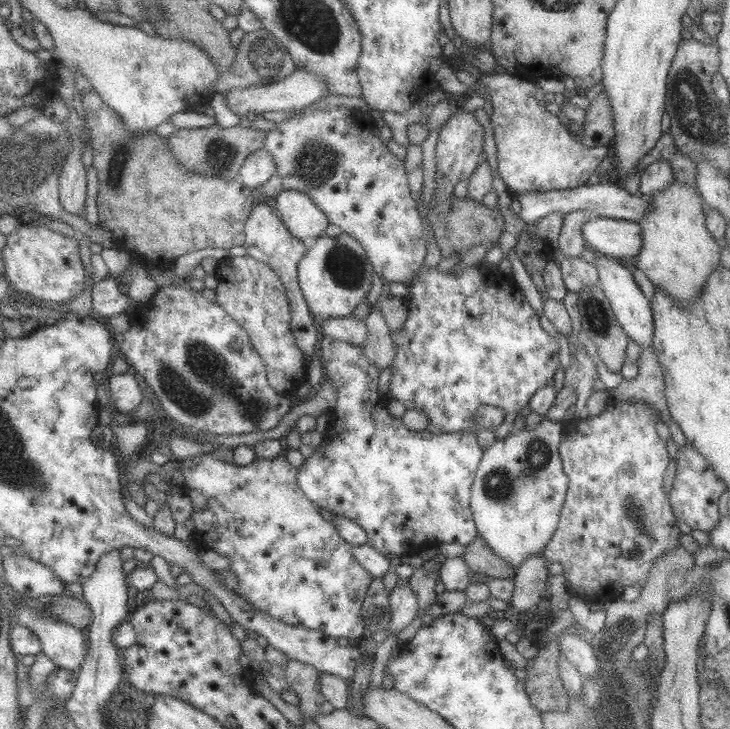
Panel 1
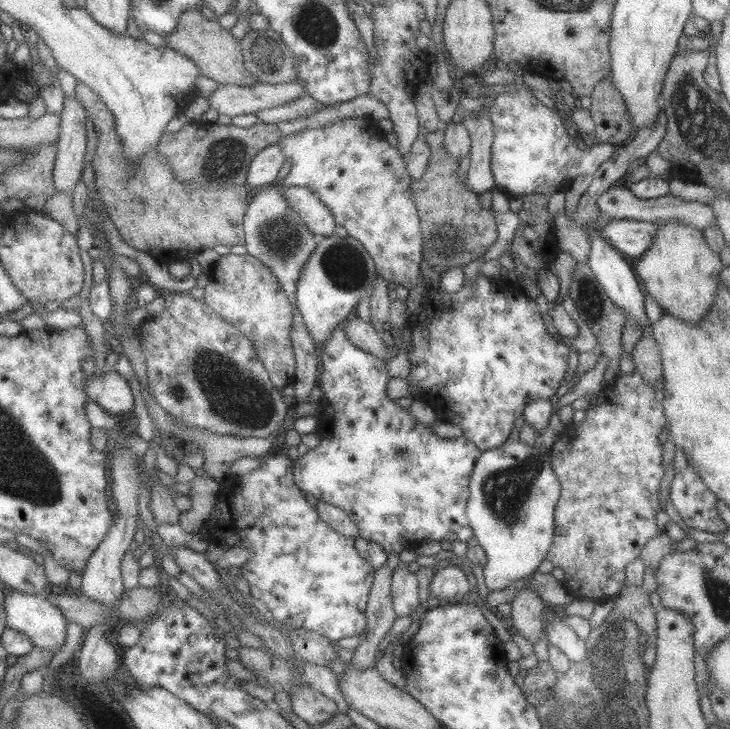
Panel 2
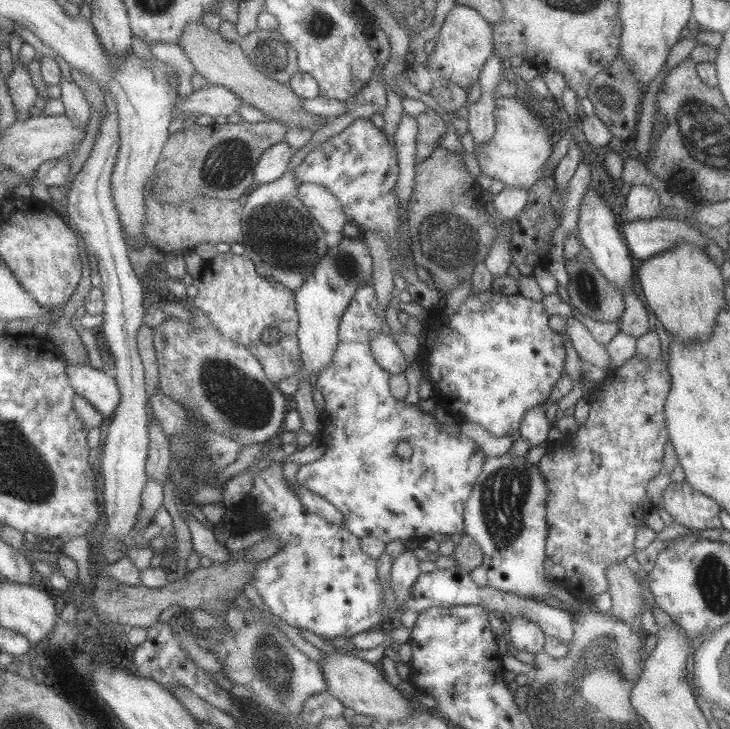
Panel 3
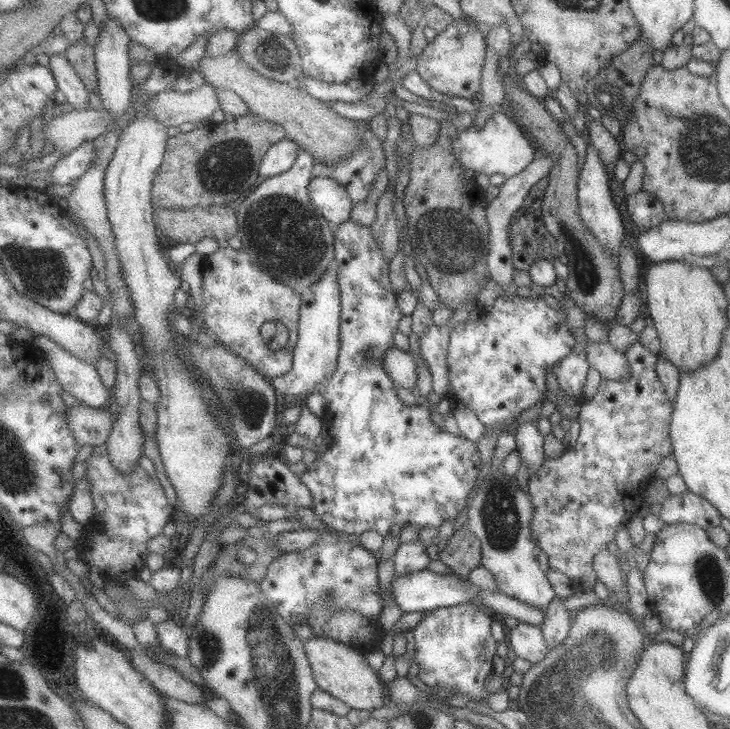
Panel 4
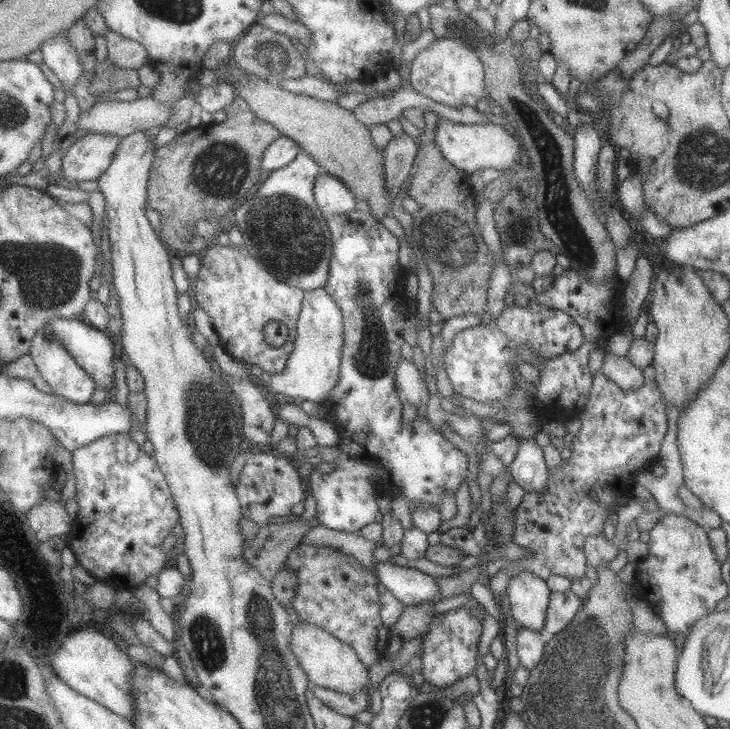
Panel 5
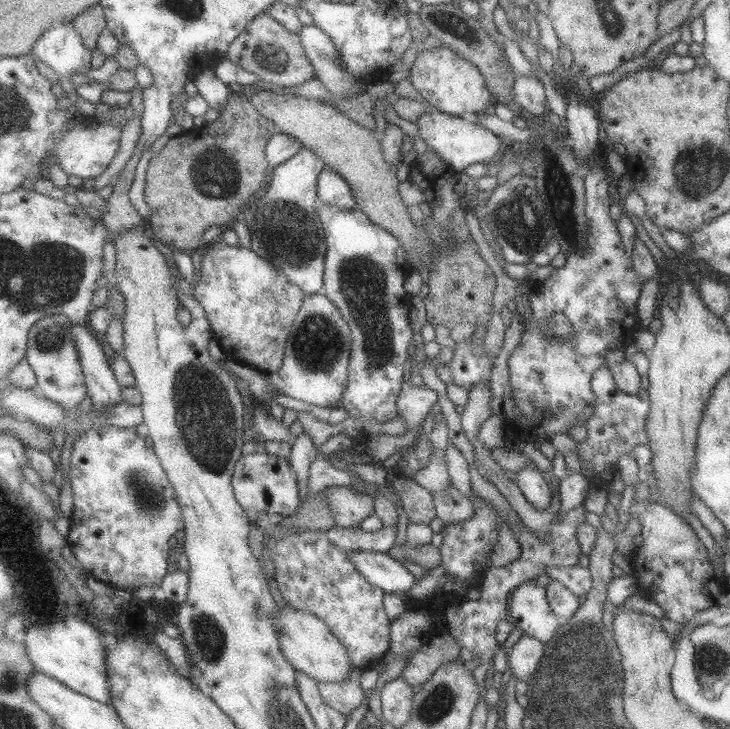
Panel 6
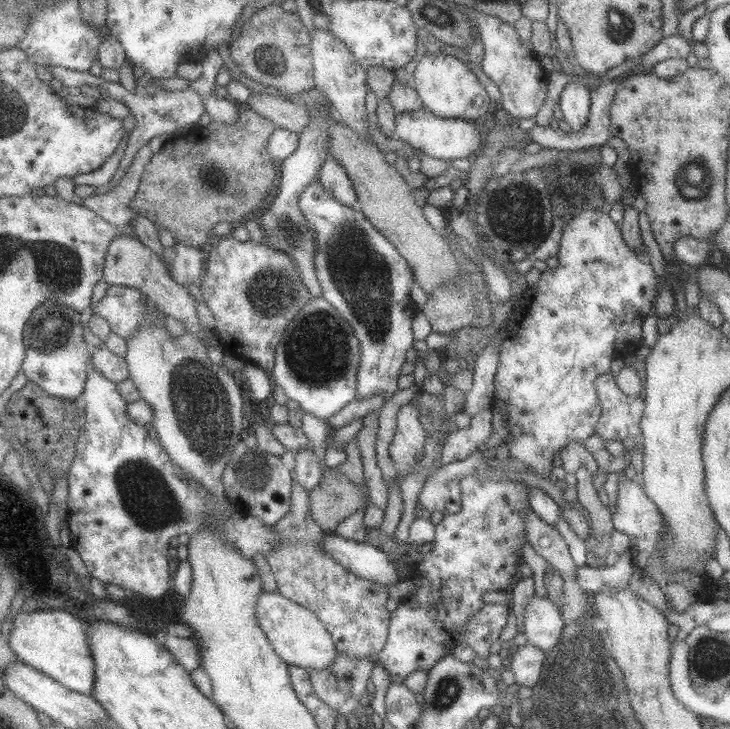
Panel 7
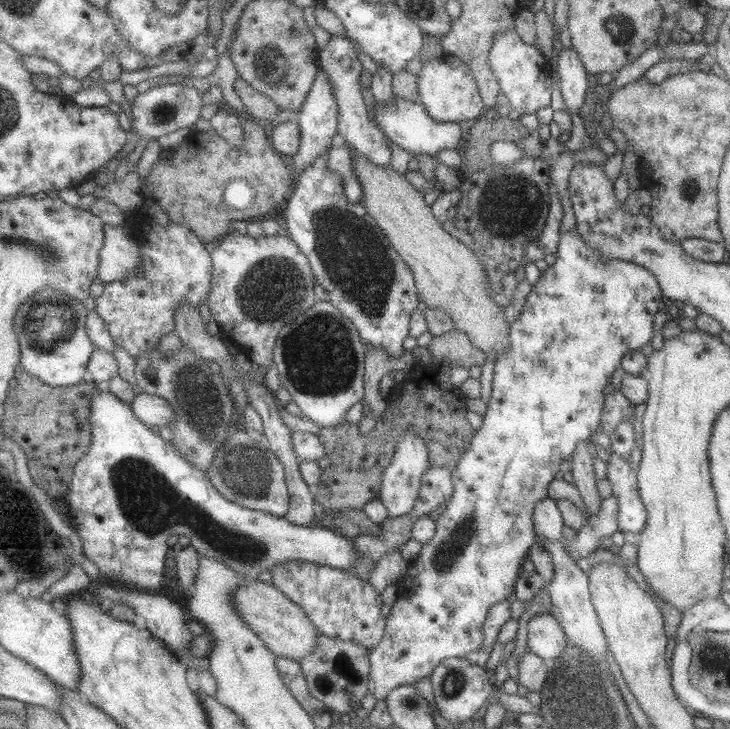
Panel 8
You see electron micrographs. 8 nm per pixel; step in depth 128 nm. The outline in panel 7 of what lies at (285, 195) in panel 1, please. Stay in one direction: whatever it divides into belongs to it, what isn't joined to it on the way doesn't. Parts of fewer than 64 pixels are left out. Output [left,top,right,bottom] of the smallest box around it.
[321,156,360,210]

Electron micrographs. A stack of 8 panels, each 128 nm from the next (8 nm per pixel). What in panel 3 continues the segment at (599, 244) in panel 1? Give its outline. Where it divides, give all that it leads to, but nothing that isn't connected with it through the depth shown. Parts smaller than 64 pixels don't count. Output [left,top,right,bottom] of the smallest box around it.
[620,217,709,260]

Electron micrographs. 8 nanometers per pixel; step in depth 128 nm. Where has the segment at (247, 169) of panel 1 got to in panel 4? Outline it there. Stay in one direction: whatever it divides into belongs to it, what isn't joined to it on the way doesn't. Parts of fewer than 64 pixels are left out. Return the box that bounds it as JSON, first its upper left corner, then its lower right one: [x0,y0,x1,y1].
[261,137,300,179]

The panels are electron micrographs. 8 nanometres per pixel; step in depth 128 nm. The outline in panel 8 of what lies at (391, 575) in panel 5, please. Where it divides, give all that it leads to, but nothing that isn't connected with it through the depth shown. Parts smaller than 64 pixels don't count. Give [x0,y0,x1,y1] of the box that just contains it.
[65,386,360,590]

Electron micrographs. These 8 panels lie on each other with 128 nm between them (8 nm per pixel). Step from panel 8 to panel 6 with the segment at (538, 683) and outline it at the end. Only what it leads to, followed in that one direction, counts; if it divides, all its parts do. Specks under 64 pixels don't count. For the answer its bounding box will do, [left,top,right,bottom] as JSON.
[507,634,545,680]

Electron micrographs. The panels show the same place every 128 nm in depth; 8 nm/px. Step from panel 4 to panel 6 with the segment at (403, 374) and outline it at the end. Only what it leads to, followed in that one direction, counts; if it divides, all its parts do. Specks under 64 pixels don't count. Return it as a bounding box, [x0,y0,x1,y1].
[398,381,437,430]

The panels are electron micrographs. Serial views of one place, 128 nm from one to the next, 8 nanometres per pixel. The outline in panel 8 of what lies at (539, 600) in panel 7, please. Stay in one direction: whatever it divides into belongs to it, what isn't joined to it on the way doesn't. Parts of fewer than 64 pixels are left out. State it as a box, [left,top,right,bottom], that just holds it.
[526,613,565,658]

